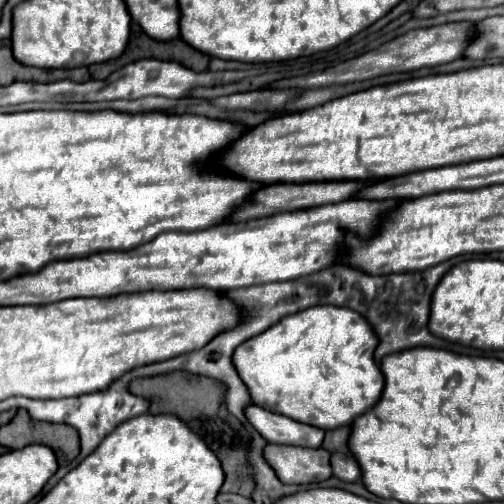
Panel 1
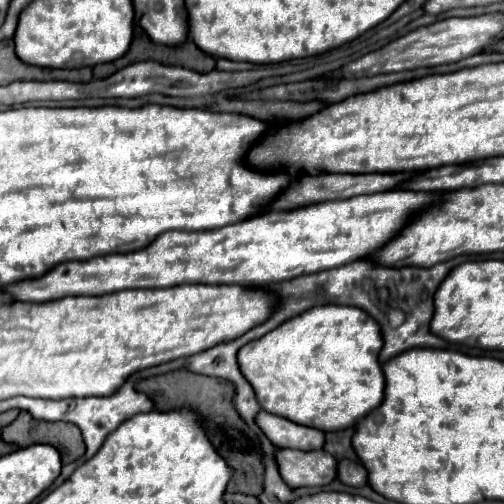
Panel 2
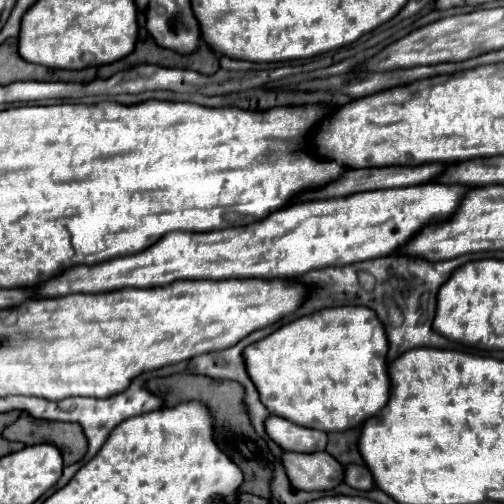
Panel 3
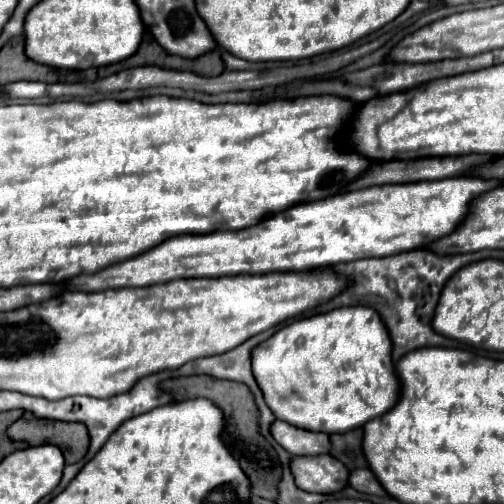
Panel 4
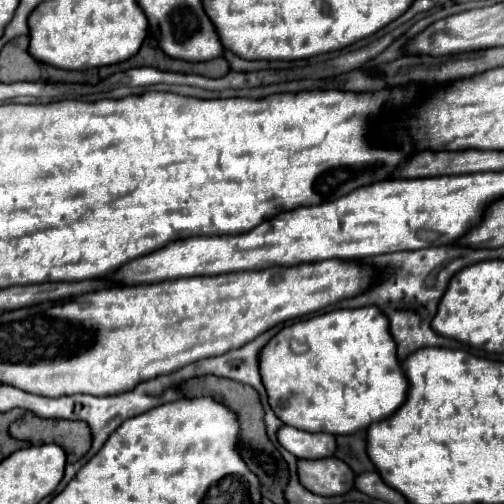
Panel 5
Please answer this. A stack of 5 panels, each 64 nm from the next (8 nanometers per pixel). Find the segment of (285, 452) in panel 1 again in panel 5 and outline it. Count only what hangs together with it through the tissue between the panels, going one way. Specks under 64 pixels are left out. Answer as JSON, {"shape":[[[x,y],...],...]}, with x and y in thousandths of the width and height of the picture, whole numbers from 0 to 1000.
{"shape":[[[655,905],[635,913],[591,913],[595,960],[635,984],[675,984],[702,968],[706,940],[690,921]]]}

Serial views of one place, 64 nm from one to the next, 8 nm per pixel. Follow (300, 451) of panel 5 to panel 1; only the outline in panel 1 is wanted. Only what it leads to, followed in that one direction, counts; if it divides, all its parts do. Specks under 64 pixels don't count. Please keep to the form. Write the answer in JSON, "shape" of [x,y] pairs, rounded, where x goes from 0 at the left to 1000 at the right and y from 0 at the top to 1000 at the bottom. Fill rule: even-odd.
{"shape":[[[492,802],[492,810],[484,810],[484,821],[528,877],[635,889],[643,873],[643,853],[619,849],[611,841],[587,837],[579,829],[567,829],[544,817],[532,817],[508,802]],[[595,877],[635,877],[635,881],[595,881]]]}

